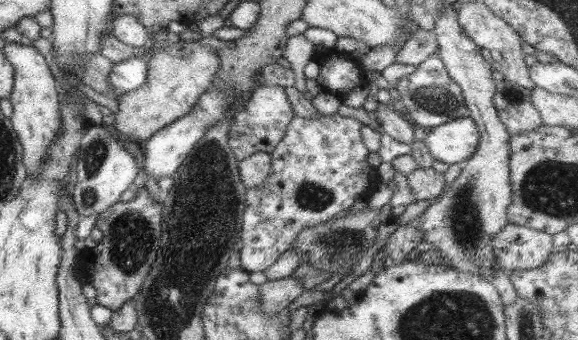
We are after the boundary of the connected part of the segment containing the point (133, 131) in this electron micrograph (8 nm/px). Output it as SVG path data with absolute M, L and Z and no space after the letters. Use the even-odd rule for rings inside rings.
M179 41L154 49L148 59L145 83L139 89L121 94L119 110L113 114L116 120L113 131L122 142L127 136L142 145L156 131L187 115L198 102L199 96L208 90L219 71L221 58L218 51L201 45L201 42Z

